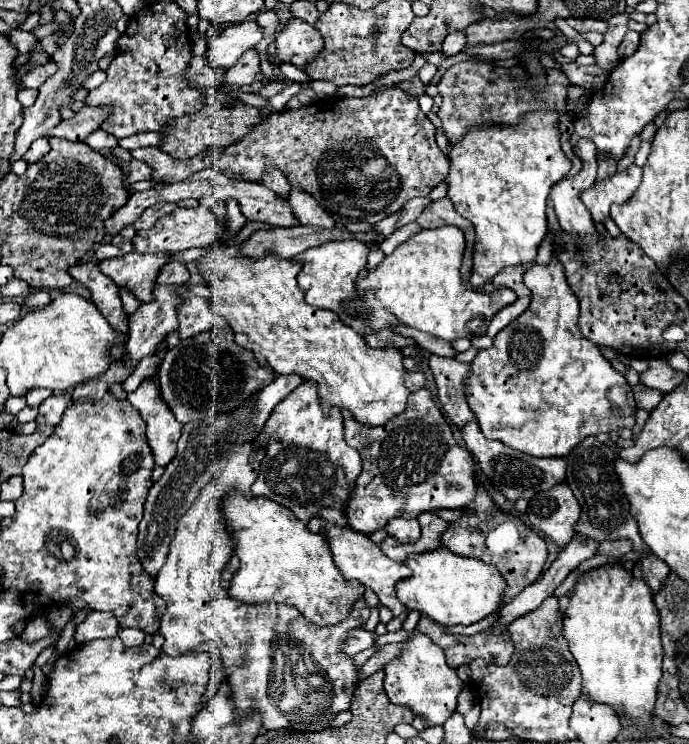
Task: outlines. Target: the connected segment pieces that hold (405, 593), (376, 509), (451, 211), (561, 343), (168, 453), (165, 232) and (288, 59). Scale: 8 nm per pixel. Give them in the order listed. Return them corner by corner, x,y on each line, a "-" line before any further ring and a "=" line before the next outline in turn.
448,549
408,557
406,565
412,569
412,577
402,579
400,585
396,585
400,601
408,609
420,611
440,625
472,625
502,607
504,591
508,587
502,573
494,565
454,555
=
420,389
412,393
406,411
380,427
360,425
354,421
354,417
348,411
342,411
342,415
344,415
344,437
348,445
358,449
362,457
362,473
356,479
354,495
346,505
346,517
350,529
370,535
374,531
384,529
386,523
394,517
412,519
418,517
422,511
460,509
470,505
470,501
476,497
476,479
474,479
476,463
474,459
470,459
472,457
470,451
454,441
452,431
444,421
440,409
436,407
428,389
=
448,197
428,205
422,211
422,215
416,219
416,223
422,229
436,229
436,227
444,227
444,225
454,225
454,227
460,227
460,231
464,231
466,253
464,253
460,273
462,273
462,281
468,285
470,273
472,273
472,253
474,253
474,227
472,227
472,223
456,213
456,209
=
552,257
552,261
548,265
540,265
540,263
532,263
526,273
524,273
524,283
526,287
532,291
532,303
530,307
526,309
526,313
522,313
516,321
512,321
508,327
504,327
496,337
494,337
494,345
488,347
488,349
482,349
478,351
478,355
474,357
474,361
470,363
472,367
472,375
468,377
466,381
466,399
468,399
468,405
470,409
474,411
476,415
476,421
484,433
486,439
498,439
502,441
504,445
516,449
516,451
522,451
526,455
532,455
532,457
566,457
582,439
586,439
588,435
598,435
598,433
610,433
610,431
616,431
618,427
628,427
632,429
634,427
634,411
636,411
636,403
634,403
634,395
632,395
632,389
626,381
626,377
622,373
618,373
600,353
600,349
594,345
594,343
588,343
584,339
584,335
580,333
578,329
578,299
576,295
570,291
570,285
564,277
564,265
560,265
560,259
558,257
=
156,375
146,377
134,393
128,393
128,401
146,421
146,439
152,447
154,461
166,467
176,455
176,443
180,439
182,425
176,421
176,417
172,417
172,411
162,401
=
198,205
194,209
178,207
176,211
170,213
170,217
168,215
160,217
152,229
138,231
132,241
134,241
134,249
138,253
158,253
158,251
178,253
178,251
192,249
192,247
212,245
220,231
222,231
222,223
214,217
214,213
208,207
204,207
204,205
=
290,19
288,25
276,35
276,55
282,63
292,63
304,69
322,51
324,39
320,31
306,21

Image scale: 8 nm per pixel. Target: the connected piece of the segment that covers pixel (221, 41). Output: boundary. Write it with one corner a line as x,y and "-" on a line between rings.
248,19
240,25
228,25
220,31
220,35
208,45
208,61
212,67
230,69
236,65
242,53
256,47
264,37
264,27
258,21

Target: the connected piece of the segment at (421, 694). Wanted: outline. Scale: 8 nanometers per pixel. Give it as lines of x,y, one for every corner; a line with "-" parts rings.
416,633
410,641
404,643
406,649
400,657
390,661
384,667
384,689
392,703
406,705
412,709
414,715
422,717
426,727
444,725
446,719
454,713
458,695
464,689
464,681
456,675
456,671
446,663
444,651
430,641
430,637

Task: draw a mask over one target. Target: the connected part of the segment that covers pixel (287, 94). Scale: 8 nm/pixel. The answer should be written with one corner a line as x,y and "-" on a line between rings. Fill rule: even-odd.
290,83
290,85
286,85
278,95
274,95
274,97
268,101
268,107
274,109
274,111
284,111
284,105
286,105
294,95
298,95
300,89
302,89
300,83

